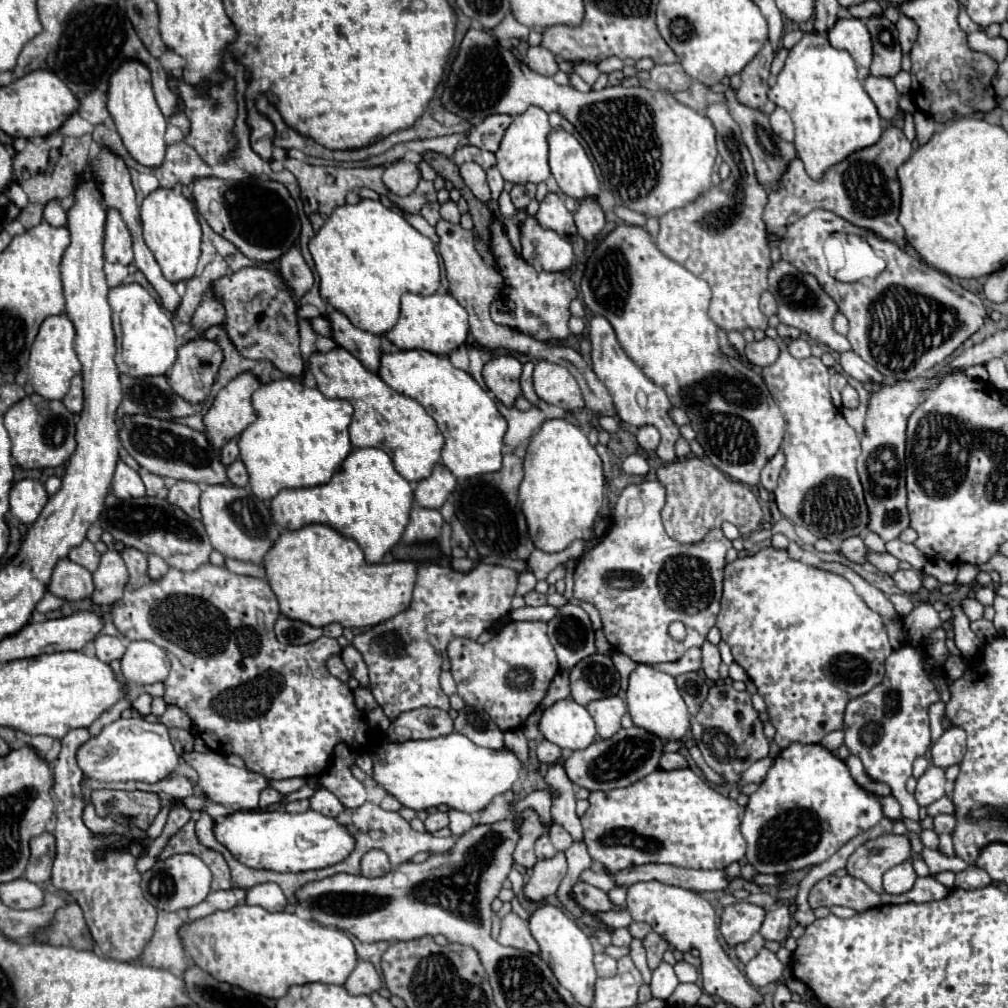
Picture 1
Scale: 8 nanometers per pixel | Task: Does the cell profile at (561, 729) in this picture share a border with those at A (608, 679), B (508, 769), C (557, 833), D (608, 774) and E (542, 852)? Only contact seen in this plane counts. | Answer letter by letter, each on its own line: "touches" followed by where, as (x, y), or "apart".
A: touches (578, 702)
B: apart
C: apart
D: touches (583, 748)
E: apart

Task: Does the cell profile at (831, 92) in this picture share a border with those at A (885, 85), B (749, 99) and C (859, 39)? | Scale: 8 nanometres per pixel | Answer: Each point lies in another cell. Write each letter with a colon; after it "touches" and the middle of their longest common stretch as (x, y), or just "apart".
A: touches (872, 102)
B: touches (769, 98)
C: touches (848, 54)

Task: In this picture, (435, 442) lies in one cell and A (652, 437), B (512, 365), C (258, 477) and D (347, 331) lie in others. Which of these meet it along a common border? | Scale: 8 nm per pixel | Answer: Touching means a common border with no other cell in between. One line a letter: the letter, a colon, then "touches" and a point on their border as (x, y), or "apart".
A: apart
B: apart
C: touches (351, 416)
D: touches (357, 358)

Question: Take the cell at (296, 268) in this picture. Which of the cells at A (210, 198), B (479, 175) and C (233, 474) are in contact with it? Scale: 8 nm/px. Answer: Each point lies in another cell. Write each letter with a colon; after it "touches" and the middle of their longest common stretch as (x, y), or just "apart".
A: touches (287, 250)
B: apart
C: apart

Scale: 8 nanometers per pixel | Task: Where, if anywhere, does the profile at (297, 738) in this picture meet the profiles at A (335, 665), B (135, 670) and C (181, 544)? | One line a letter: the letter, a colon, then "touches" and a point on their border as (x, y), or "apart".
A: touches (330, 671)
B: touches (160, 648)
C: touches (190, 571)

